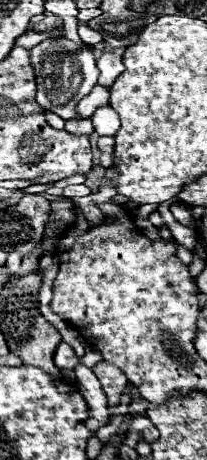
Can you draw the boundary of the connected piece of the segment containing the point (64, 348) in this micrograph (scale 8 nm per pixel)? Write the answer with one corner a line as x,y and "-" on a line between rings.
59,343
53,361
55,361
57,369
75,369
75,365
79,363
75,351
73,351
71,345
67,345
67,343

